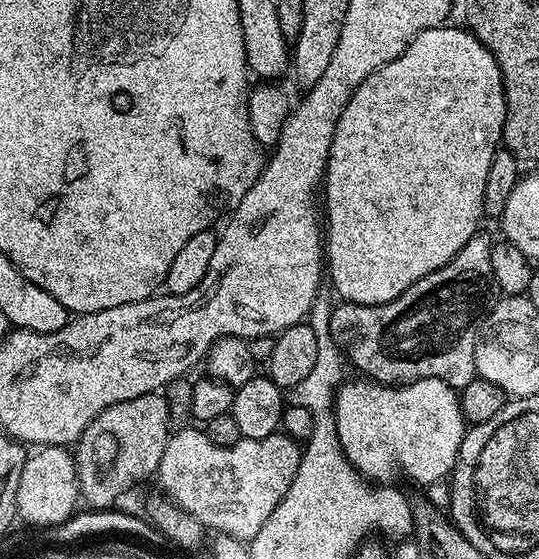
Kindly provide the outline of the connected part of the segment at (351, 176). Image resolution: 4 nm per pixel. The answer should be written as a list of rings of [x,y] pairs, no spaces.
[[[451,24],[439,25],[436,29],[424,29],[411,41],[386,67],[378,67],[354,95],[350,95],[350,103],[346,103],[346,111],[338,119],[338,127],[334,127],[334,139],[328,156],[328,168],[324,171],[322,182],[322,205],[328,208],[328,225],[326,221],[326,273],[332,276],[332,285],[340,296],[341,302],[349,305],[381,305],[387,301],[398,299],[402,291],[406,291],[418,279],[438,271],[481,228],[480,217],[485,216],[484,196],[486,195],[486,174],[490,172],[490,163],[496,150],[501,148],[506,123],[506,95],[502,71],[494,55],[467,28],[451,29]]]

